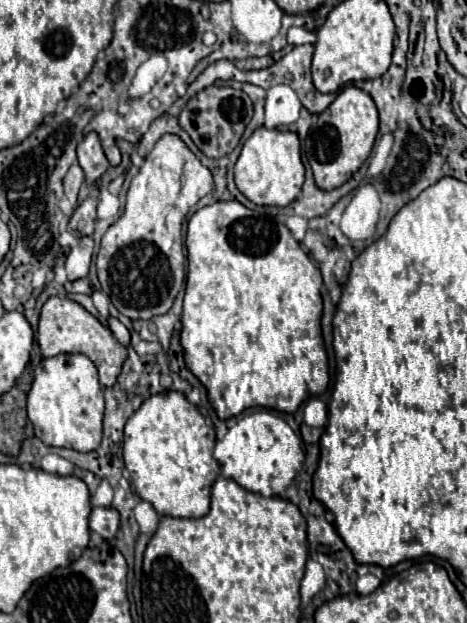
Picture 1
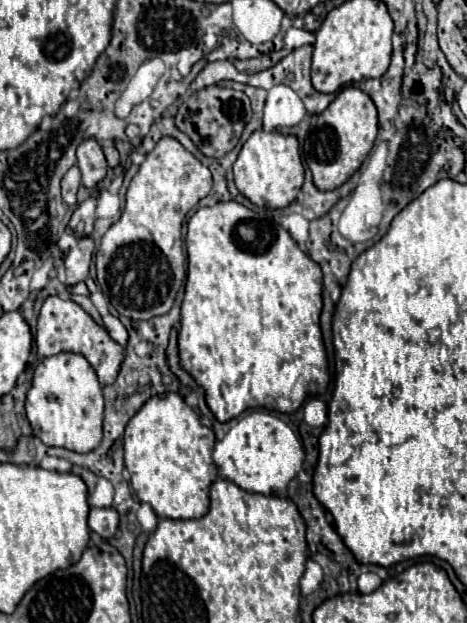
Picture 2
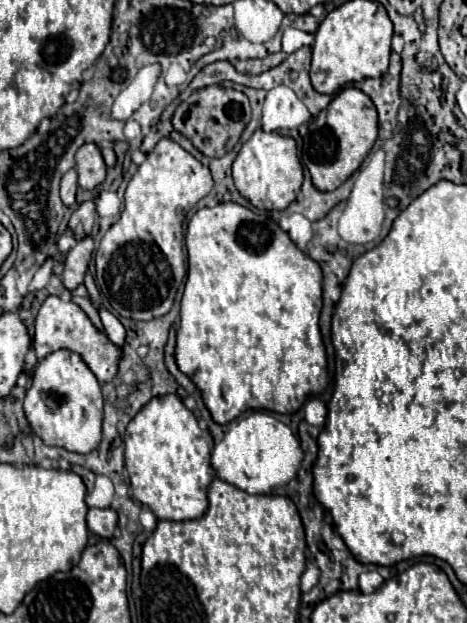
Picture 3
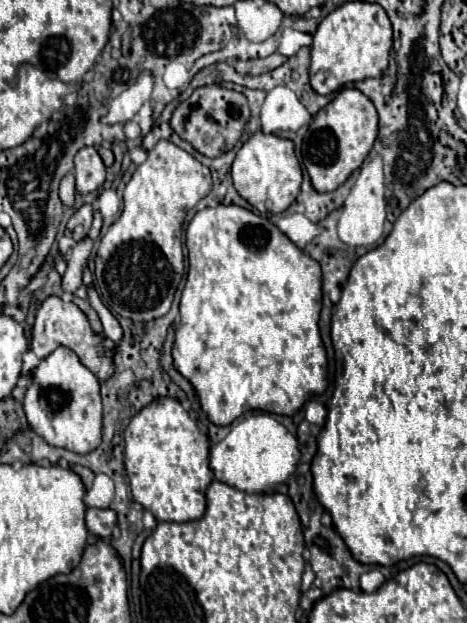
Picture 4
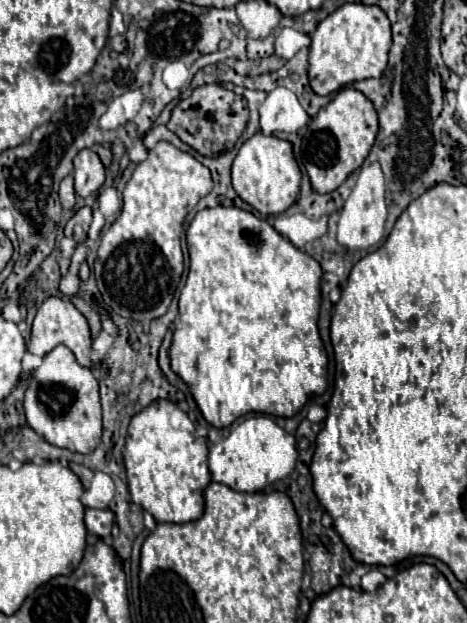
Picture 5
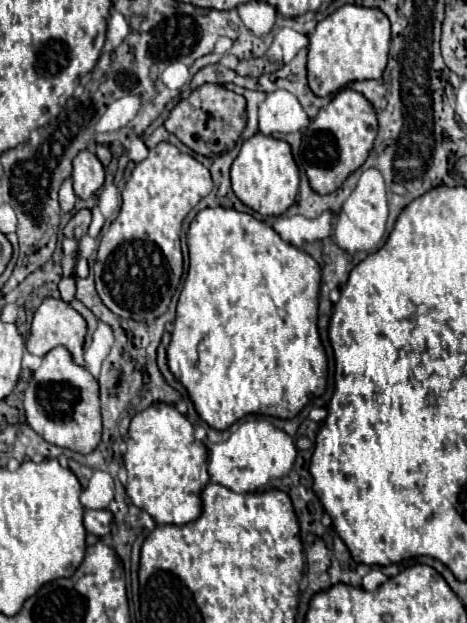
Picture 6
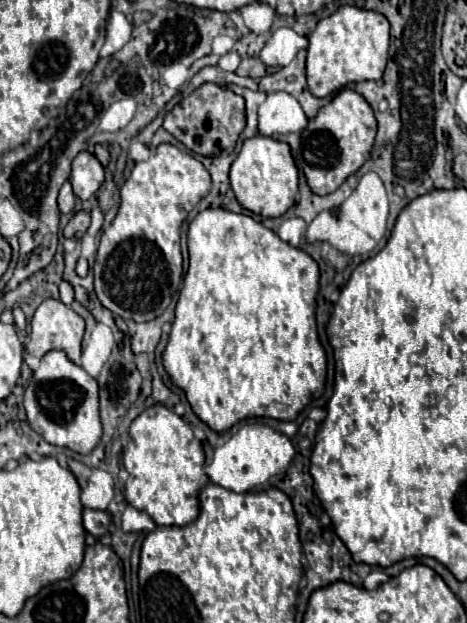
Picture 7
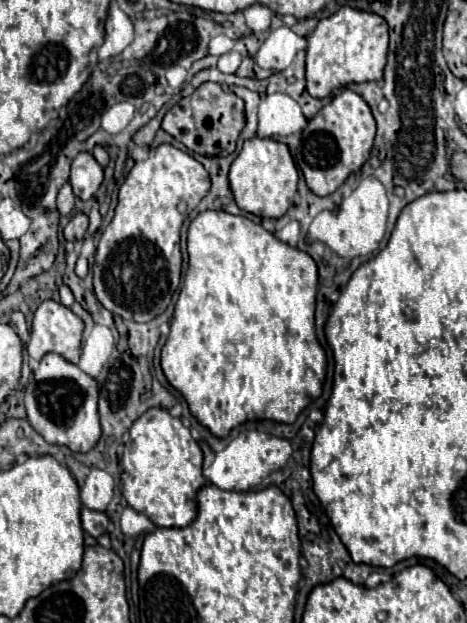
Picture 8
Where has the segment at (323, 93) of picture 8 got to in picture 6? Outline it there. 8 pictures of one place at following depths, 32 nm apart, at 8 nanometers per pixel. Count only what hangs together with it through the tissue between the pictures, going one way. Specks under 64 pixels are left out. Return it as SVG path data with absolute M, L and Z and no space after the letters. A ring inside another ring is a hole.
M346 4L318 22L308 44L308 86L316 96L330 96L350 82L380 80L388 62L390 22L376 8Z

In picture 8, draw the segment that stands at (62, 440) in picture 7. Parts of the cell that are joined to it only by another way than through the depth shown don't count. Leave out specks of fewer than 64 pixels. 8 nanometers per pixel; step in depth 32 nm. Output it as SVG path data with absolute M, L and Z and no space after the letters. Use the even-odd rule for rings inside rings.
M48 354L40 362L38 370L34 372L34 380L24 390L24 406L28 412L28 420L32 428L50 444L68 446L72 452L88 452L96 446L100 438L100 422L98 422L98 386L96 380L84 374L76 364L66 362L62 356Z

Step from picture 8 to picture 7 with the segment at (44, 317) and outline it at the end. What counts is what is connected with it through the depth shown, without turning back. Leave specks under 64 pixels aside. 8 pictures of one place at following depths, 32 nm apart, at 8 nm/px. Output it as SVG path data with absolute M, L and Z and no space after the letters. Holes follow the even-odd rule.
M44 300L34 312L30 336L26 340L26 350L36 358L42 358L50 350L62 350L74 364L80 364L82 336L84 336L84 320L70 306L64 306L60 300Z

